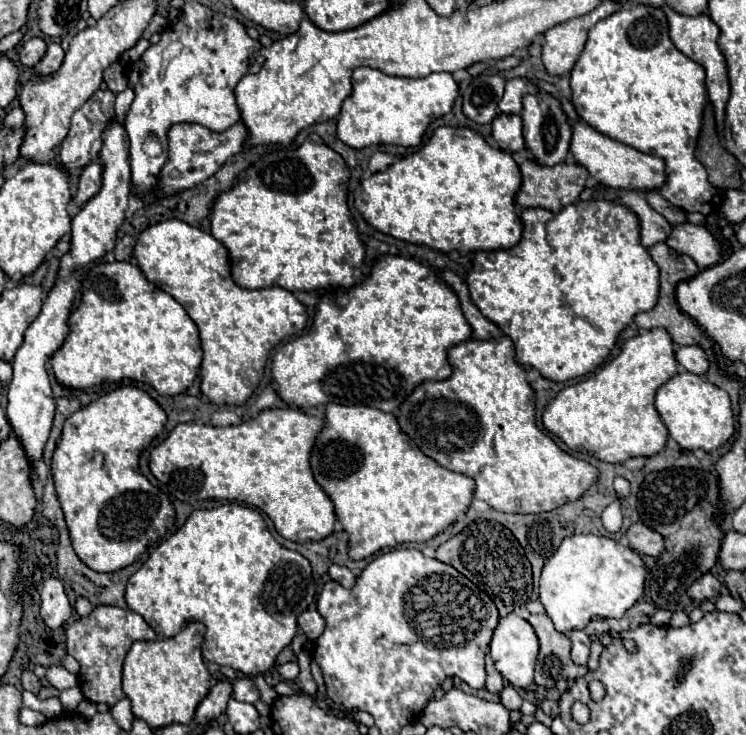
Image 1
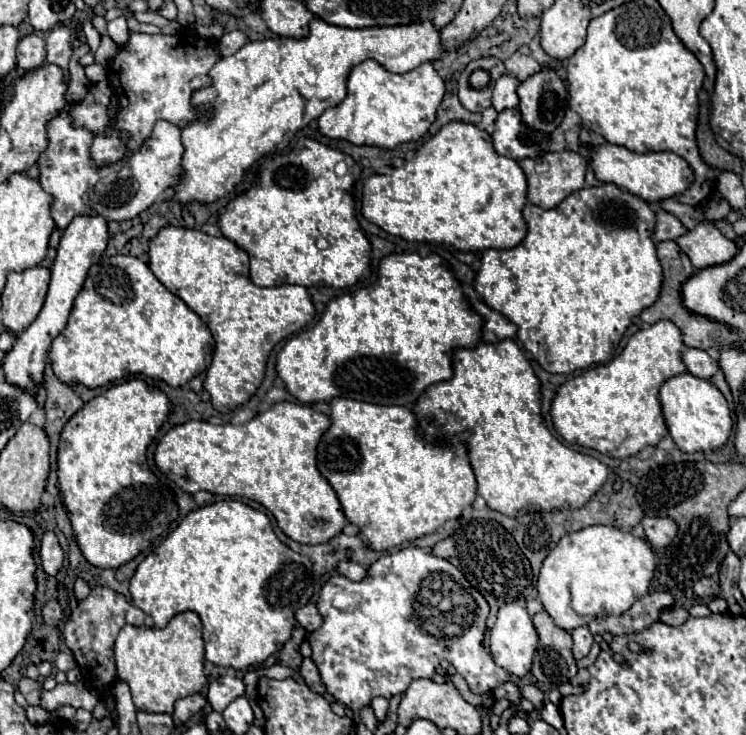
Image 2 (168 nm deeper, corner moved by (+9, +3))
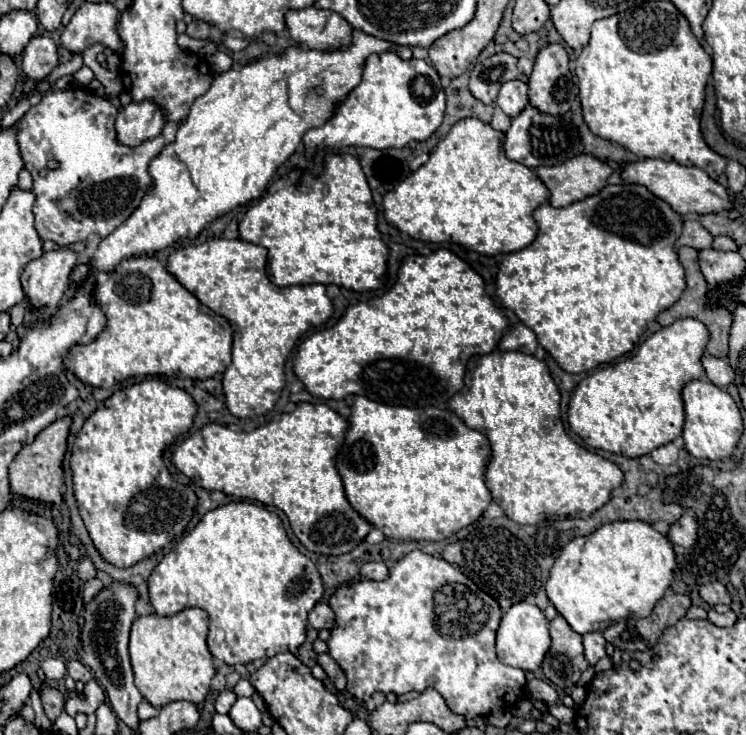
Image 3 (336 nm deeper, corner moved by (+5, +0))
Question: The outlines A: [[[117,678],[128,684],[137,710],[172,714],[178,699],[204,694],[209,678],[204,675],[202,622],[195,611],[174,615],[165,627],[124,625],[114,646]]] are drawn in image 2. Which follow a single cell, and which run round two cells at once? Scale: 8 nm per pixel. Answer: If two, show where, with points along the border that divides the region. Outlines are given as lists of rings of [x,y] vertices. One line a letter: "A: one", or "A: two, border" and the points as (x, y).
A: one

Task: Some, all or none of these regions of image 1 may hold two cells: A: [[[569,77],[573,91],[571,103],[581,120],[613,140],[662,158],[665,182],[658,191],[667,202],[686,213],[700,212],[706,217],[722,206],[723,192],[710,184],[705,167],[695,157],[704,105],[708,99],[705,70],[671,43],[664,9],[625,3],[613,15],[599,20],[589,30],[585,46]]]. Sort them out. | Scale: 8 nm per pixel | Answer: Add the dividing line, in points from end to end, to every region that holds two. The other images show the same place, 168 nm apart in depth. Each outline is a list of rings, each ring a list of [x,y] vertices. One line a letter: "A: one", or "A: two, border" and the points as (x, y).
A: one

